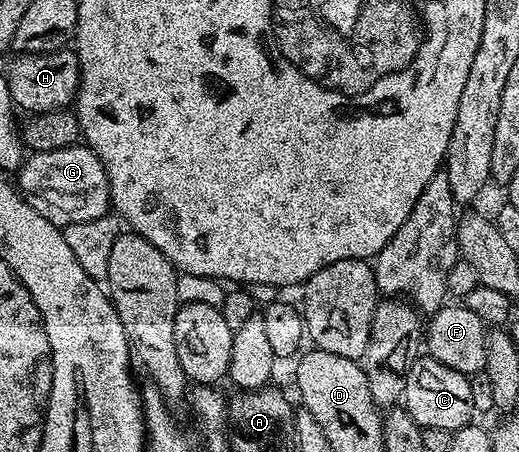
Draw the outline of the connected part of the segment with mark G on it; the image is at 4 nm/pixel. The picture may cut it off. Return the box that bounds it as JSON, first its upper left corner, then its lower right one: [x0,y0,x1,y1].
[18,143,112,230]

